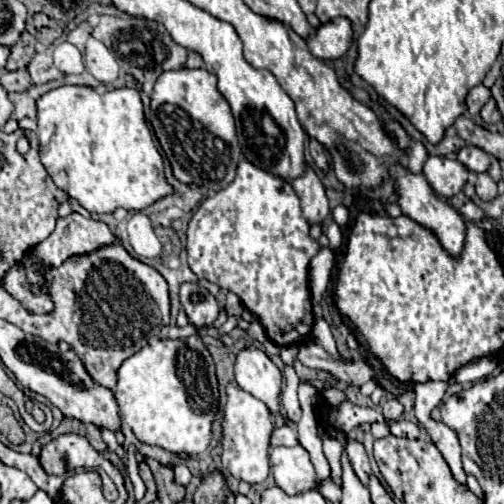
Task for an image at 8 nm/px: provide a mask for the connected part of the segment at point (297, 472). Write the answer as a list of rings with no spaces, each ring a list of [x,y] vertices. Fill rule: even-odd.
[[[302,446],[272,448],[270,468],[276,480],[276,486],[290,496],[318,488],[318,478],[310,462],[310,454]]]

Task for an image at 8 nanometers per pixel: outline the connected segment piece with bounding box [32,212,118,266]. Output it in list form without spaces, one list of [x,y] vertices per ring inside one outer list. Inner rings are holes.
[[[72,212],[70,216],[56,220],[54,232],[36,246],[32,262],[60,266],[72,254],[88,254],[112,242],[118,240],[104,222],[96,222]]]

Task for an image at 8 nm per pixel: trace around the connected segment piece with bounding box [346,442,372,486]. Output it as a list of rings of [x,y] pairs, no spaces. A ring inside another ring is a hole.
[[[348,442],[346,452],[348,452],[350,464],[352,464],[356,476],[360,478],[360,482],[362,482],[364,486],[368,486],[368,476],[370,476],[372,470],[370,470],[370,462],[368,462],[368,456],[366,456],[364,446],[362,446],[360,442]]]

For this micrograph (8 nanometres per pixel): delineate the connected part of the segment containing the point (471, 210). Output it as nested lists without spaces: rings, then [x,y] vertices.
[[[466,202],[458,212],[460,212],[464,218],[472,220],[472,222],[480,222],[480,220],[484,218],[484,212],[482,212],[474,202]]]

